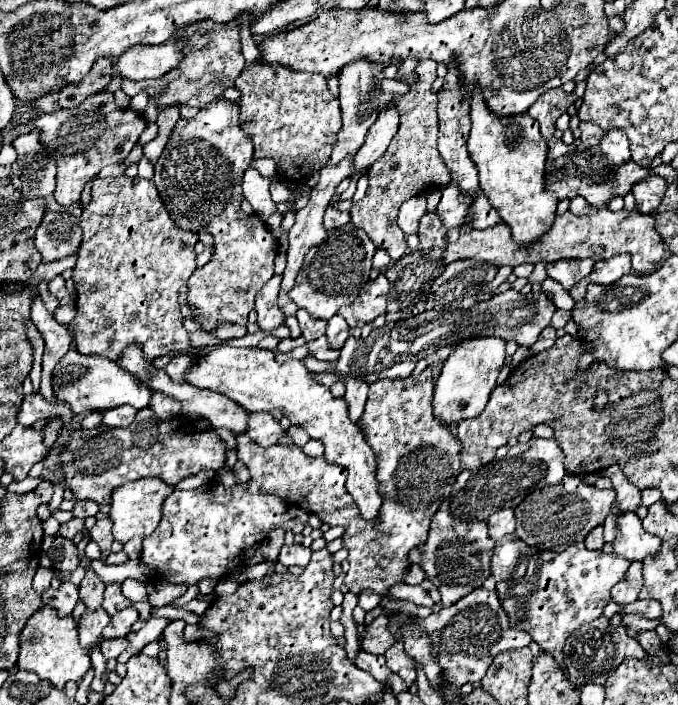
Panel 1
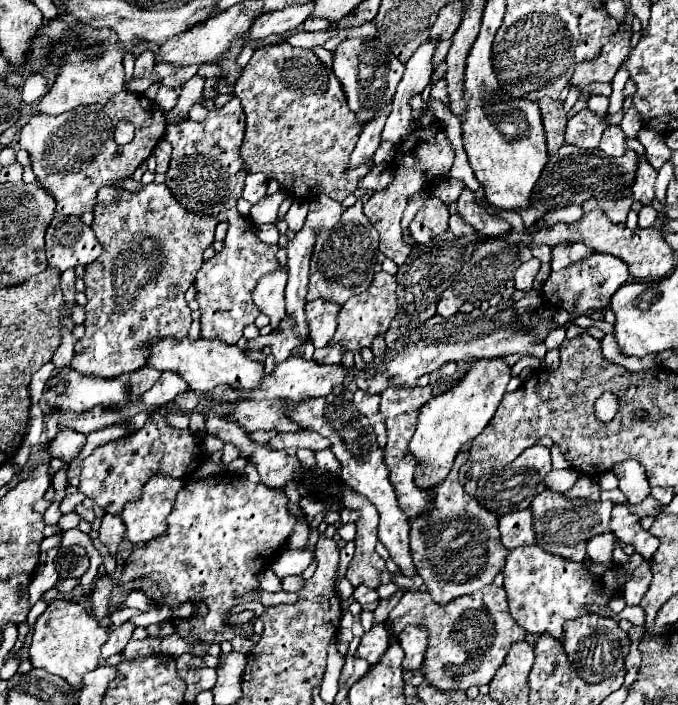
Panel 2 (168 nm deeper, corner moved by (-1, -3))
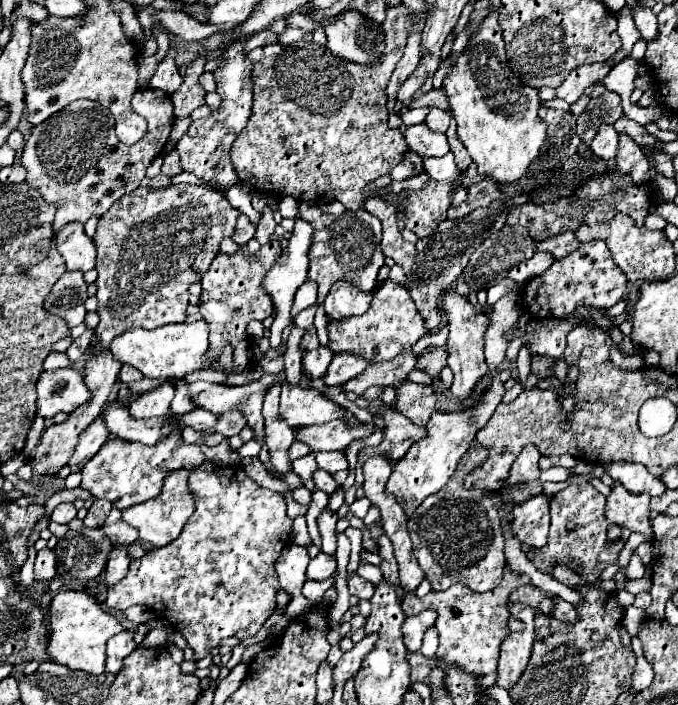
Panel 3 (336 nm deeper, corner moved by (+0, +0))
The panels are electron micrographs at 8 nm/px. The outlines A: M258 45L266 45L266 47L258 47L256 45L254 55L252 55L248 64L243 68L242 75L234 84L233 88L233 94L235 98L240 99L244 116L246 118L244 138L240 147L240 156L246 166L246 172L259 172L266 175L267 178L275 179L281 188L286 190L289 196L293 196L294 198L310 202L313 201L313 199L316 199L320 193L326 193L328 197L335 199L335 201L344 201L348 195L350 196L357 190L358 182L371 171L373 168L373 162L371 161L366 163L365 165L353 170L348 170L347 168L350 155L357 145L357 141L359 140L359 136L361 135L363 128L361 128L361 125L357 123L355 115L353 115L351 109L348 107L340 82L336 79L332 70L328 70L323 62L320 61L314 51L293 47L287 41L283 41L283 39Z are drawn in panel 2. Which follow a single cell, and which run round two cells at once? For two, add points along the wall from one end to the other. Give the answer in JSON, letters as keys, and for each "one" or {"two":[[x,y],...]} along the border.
{"A":"one"}

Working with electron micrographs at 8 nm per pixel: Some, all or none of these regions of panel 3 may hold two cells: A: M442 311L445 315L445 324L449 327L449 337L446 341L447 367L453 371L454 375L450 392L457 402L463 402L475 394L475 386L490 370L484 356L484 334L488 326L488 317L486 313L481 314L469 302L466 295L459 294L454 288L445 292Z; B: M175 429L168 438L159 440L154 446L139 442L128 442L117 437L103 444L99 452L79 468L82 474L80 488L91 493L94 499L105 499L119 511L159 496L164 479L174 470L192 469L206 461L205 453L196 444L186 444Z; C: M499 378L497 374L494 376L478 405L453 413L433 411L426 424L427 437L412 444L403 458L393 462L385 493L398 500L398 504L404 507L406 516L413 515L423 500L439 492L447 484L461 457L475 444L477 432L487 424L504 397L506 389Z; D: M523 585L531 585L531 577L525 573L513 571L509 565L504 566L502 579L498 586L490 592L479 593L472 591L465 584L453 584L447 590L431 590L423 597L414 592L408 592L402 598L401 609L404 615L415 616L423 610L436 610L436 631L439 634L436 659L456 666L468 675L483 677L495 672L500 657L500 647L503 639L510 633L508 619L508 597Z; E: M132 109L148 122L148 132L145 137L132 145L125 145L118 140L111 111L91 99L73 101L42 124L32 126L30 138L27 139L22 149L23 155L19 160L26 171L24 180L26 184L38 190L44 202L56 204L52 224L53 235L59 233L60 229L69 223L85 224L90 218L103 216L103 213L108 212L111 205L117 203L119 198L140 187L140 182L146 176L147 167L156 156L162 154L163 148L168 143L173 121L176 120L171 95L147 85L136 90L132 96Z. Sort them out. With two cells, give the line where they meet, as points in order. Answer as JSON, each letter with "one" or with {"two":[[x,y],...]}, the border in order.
{"A":"one","B":"one","C":"one","D":"one","E":"one"}

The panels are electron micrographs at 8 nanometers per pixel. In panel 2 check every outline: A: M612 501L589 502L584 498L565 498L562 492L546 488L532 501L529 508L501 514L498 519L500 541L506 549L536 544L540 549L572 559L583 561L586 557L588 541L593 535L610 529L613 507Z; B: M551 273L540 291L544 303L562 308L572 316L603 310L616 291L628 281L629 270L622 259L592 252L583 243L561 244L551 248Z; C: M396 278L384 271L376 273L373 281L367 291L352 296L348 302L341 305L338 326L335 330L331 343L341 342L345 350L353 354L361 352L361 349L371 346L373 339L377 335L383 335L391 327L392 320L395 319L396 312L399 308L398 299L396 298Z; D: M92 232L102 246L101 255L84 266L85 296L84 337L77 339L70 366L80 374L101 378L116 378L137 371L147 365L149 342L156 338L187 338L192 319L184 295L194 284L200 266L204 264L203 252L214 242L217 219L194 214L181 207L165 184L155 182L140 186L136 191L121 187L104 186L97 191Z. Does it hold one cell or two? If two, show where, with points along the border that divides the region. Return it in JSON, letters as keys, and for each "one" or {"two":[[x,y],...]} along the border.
{"A":{"two":[[529,507],[531,525],[535,543]]},"B":{"two":[[593,252],[591,255],[572,263],[564,269],[552,272]]},"C":"one","D":"one"}

